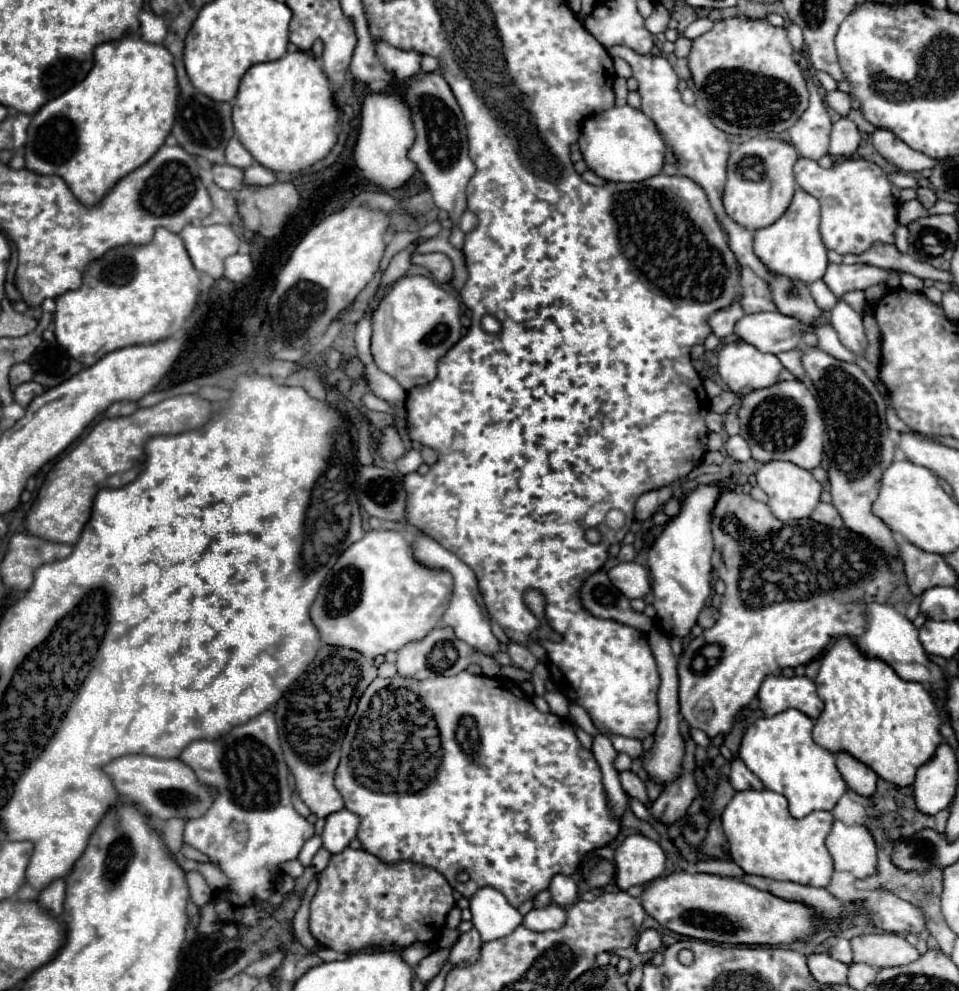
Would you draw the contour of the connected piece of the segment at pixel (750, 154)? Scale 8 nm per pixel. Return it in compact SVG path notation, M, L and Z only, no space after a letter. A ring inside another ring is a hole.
M751 138L739 144L729 156L727 186L723 192L725 212L749 230L759 230L763 226L773 224L793 200L797 188L793 178L793 166L797 158L797 150L789 142L777 138Z

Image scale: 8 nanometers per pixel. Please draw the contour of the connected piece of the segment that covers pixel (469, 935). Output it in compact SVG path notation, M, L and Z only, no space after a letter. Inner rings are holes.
M471 928L469 932L461 934L455 948L451 950L449 962L455 966L465 966L465 964L473 964L475 960L479 960L481 954L481 936L475 928Z

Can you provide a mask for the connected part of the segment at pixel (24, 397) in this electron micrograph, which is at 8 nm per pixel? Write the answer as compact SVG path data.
M31 380L31 382L25 382L25 384L17 386L13 394L15 394L15 402L17 402L17 404L21 404L23 408L27 408L27 406L29 406L29 402L31 402L35 396L43 394L43 392L45 392L45 388Z

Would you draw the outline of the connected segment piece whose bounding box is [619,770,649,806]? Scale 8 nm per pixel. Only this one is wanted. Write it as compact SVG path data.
M625 770L625 772L619 772L619 778L621 778L623 790L625 790L631 798L637 798L637 800L643 802L645 806L649 806L647 792L645 792L645 784L643 784L643 780L641 780L637 774L633 774L631 770Z

